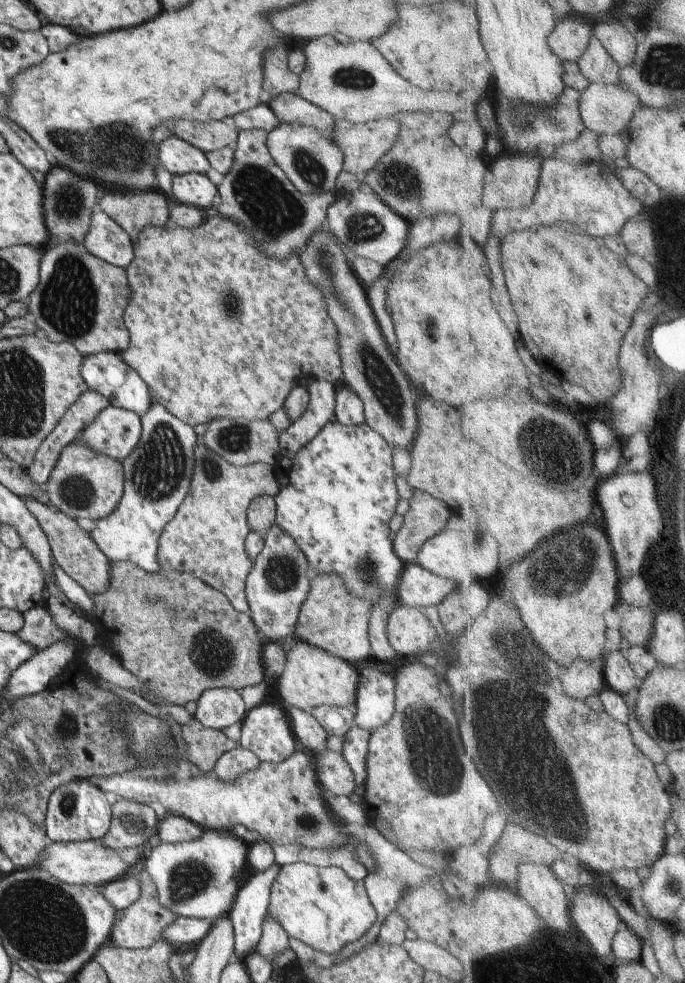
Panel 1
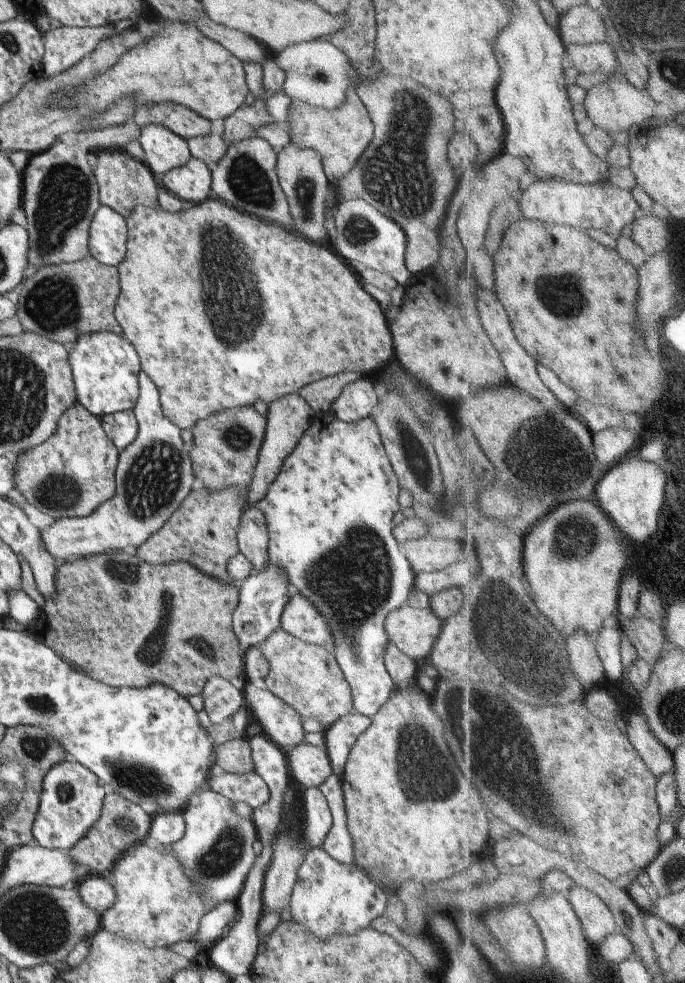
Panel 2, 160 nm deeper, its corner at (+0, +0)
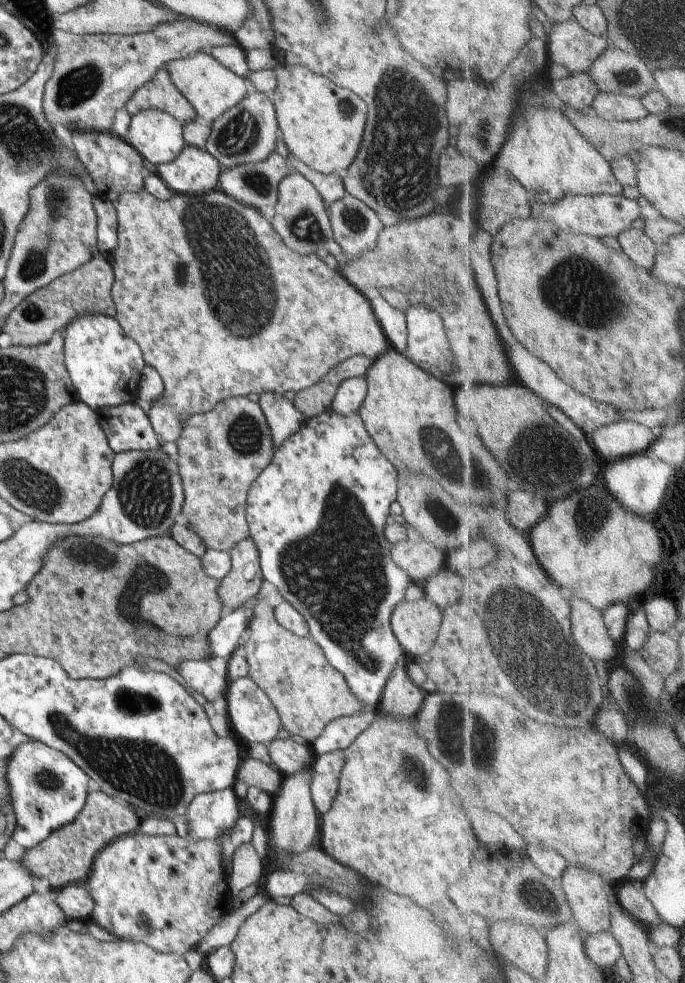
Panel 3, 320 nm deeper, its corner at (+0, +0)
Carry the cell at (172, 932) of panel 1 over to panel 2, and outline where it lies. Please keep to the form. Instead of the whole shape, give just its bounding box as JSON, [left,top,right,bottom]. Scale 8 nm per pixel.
[193,900,236,946]

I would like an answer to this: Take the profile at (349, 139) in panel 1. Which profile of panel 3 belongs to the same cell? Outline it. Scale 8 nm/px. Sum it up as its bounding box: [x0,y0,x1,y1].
[269,60,366,174]

